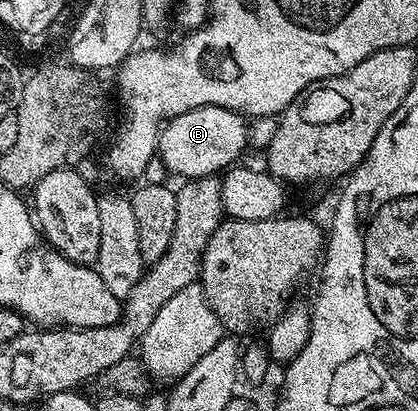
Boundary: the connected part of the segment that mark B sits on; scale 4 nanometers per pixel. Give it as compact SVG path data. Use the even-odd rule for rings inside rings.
M214 105L195 107L191 111L183 111L183 115L170 117L161 126L161 134L157 137L157 157L165 164L167 172L174 173L175 176L181 177L180 179L211 177L236 166L242 160L241 152L249 145L250 128L250 122L242 114L230 109L215 107Z

